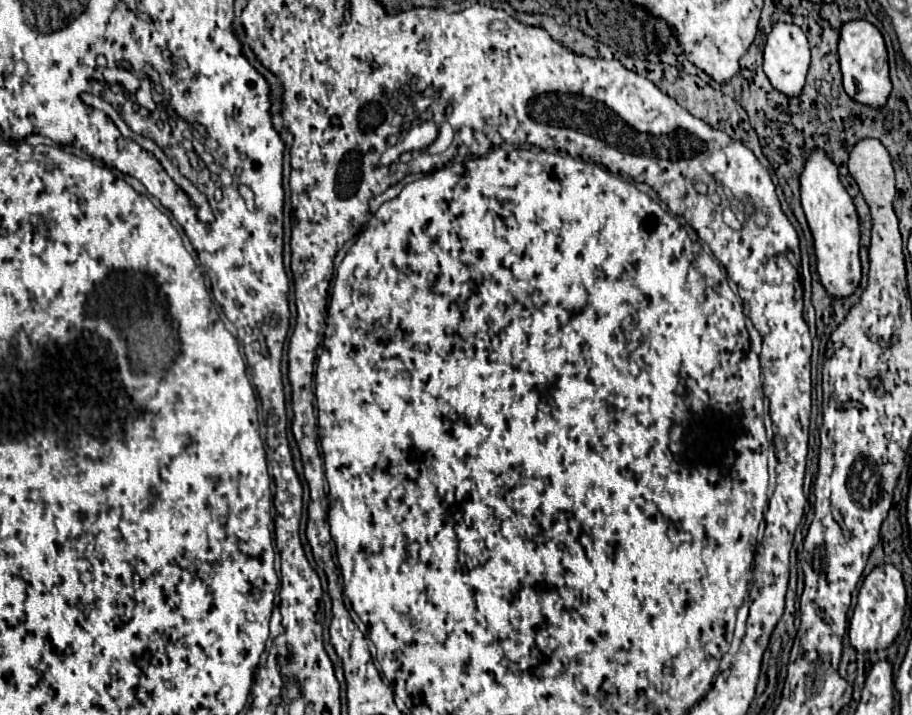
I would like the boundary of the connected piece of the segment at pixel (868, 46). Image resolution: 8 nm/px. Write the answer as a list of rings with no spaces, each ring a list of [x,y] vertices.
[[[864,19],[848,21],[840,29],[838,55],[840,55],[840,67],[842,67],[846,93],[854,101],[870,105],[870,107],[886,105],[892,83],[888,77],[888,55],[886,55],[882,33],[870,21],[864,21]]]

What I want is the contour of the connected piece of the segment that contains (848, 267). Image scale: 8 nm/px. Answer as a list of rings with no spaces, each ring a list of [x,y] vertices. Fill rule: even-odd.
[[[812,149],[806,157],[804,171],[800,175],[800,197],[802,209],[806,213],[810,231],[814,235],[814,251],[818,261],[820,281],[826,291],[834,297],[848,297],[856,291],[862,267],[860,267],[860,221],[852,197],[848,195],[846,187],[840,183],[838,167],[830,159],[824,149]]]

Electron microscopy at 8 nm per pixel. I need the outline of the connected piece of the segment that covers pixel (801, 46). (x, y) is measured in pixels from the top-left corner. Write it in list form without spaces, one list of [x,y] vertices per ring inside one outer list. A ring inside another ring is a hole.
[[[774,23],[764,45],[764,73],[770,83],[788,97],[800,95],[810,65],[810,47],[802,29],[794,23]]]

